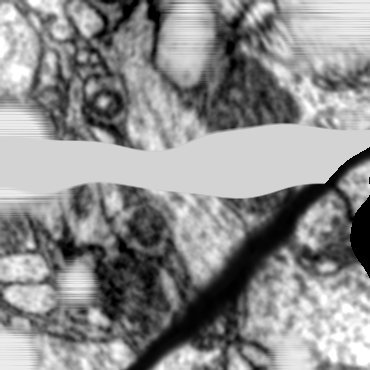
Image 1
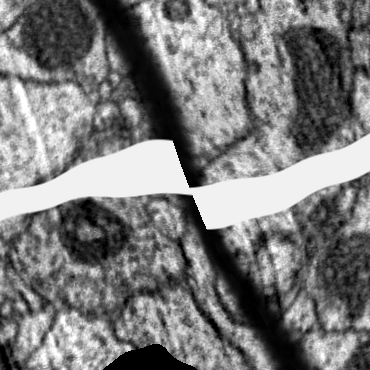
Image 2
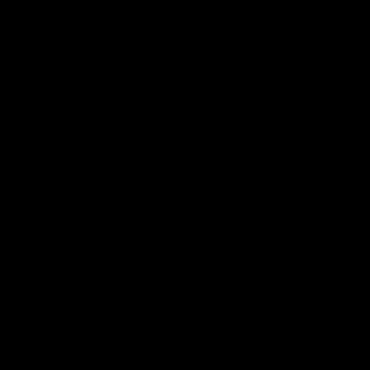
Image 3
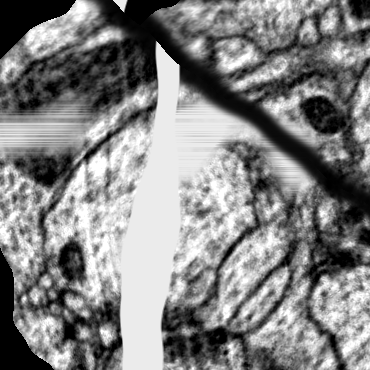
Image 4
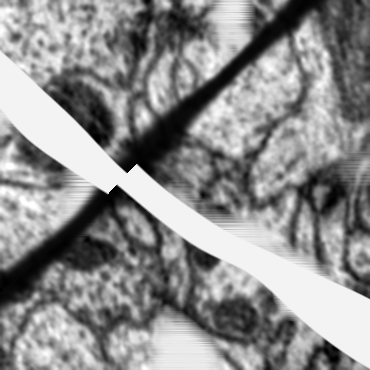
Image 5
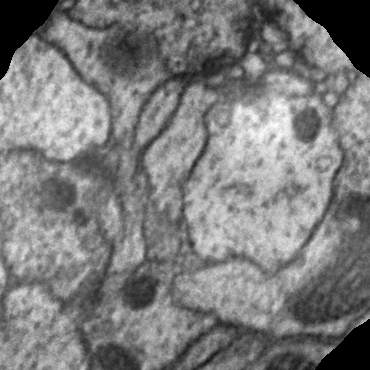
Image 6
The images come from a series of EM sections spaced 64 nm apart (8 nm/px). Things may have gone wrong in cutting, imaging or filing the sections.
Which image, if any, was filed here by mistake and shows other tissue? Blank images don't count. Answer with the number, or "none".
1

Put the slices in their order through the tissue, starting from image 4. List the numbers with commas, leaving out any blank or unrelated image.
4, 6, 5, 2

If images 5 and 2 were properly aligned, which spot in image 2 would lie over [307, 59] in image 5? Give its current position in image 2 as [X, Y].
[261, 104]

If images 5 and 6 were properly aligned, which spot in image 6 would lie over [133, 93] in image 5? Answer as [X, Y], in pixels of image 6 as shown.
[177, 81]

